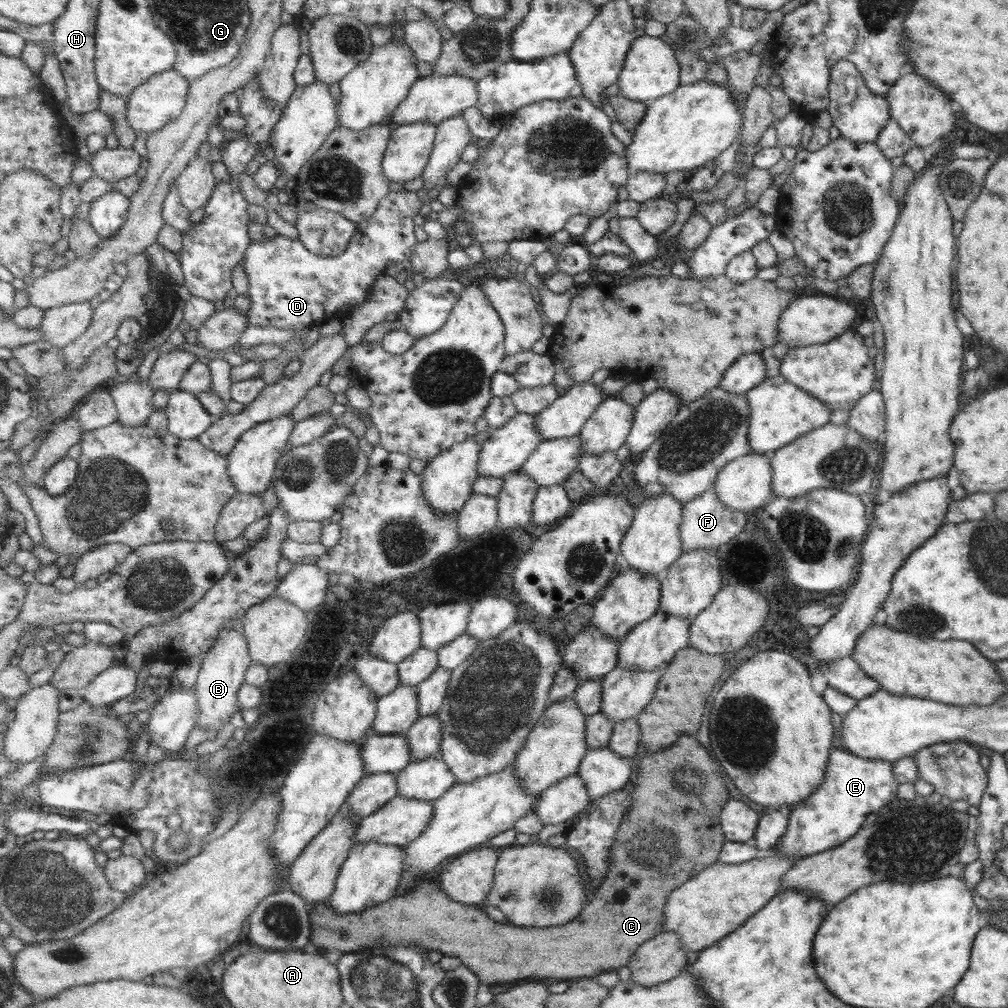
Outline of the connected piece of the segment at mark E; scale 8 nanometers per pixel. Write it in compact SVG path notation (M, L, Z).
M832 747L823 783L812 796L792 806L786 832L774 850L801 859L837 847L862 828L868 814L877 813L894 799L898 786L893 763L866 760L848 749Z

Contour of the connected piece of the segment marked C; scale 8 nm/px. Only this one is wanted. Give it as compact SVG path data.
M688 735L679 738L679 741L660 752L649 751L644 758L641 760L640 772L637 776L637 787L633 792L635 798L635 806L631 808L631 812L625 818L623 826L621 826L619 832L619 838L615 846L615 852L611 856L610 875L608 879L604 881L604 885L594 893L594 899L584 910L584 914L580 918L576 918L572 924L566 924L566 926L556 926L556 928L522 928L522 926L516 926L516 924L502 924L502 922L496 922L492 920L490 916L484 910L480 910L480 906L472 904L464 904L459 901L453 900L448 893L444 892L441 886L435 884L432 879L424 879L412 892L405 896L397 896L392 898L388 903L380 904L374 908L370 908L362 913L350 913L340 914L336 912L335 908L329 903L316 904L311 906L311 918L312 918L312 942L320 949L334 952L344 952L344 954L350 953L362 953L368 949L374 949L378 945L384 945L384 947L396 947L396 945L405 945L406 947L412 947L412 945L420 945L428 950L437 950L443 953L443 955L457 956L463 961L463 964L470 966L480 978L482 982L486 984L496 984L496 982L512 982L514 980L522 980L523 978L531 979L534 977L542 978L550 981L566 981L568 979L580 979L588 977L596 977L602 972L617 970L622 966L629 966L632 957L639 951L645 943L650 940L657 938L664 932L665 922L667 922L666 916L666 905L668 900L672 897L674 891L678 888L683 887L692 878L695 878L700 872L703 872L706 868L711 867L714 863L720 859L720 854L724 844L723 830L720 830L718 824L718 816L721 816L720 810L722 806L726 804L728 800L728 790L724 786L724 778L722 778L722 772L719 772L719 764L714 764L706 748L696 740L696 738L690 738Z

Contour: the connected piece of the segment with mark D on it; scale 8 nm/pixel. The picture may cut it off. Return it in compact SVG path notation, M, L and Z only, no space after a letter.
M416 185L396 186L388 198L384 198L371 219L359 224L359 234L351 242L351 247L340 256L320 256L312 252L300 238L292 239L278 235L262 243L253 242L244 260L245 272L250 280L251 309L248 312L251 324L259 327L294 329L308 332L310 324L322 325L333 318L348 318L371 295L377 278L384 275L391 262L404 262L415 253L420 240L416 238L416 222L420 210L426 206L422 196L416 192Z

